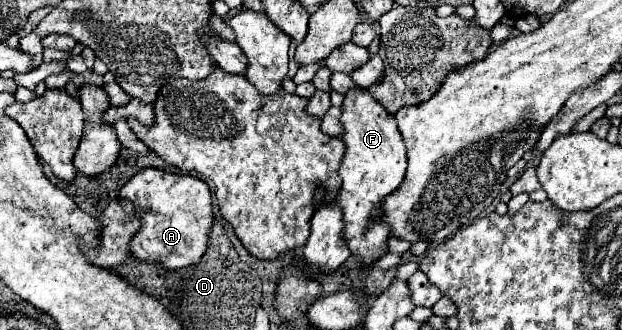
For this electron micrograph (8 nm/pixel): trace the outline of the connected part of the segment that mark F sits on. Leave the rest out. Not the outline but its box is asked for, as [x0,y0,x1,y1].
[337,87,405,263]

